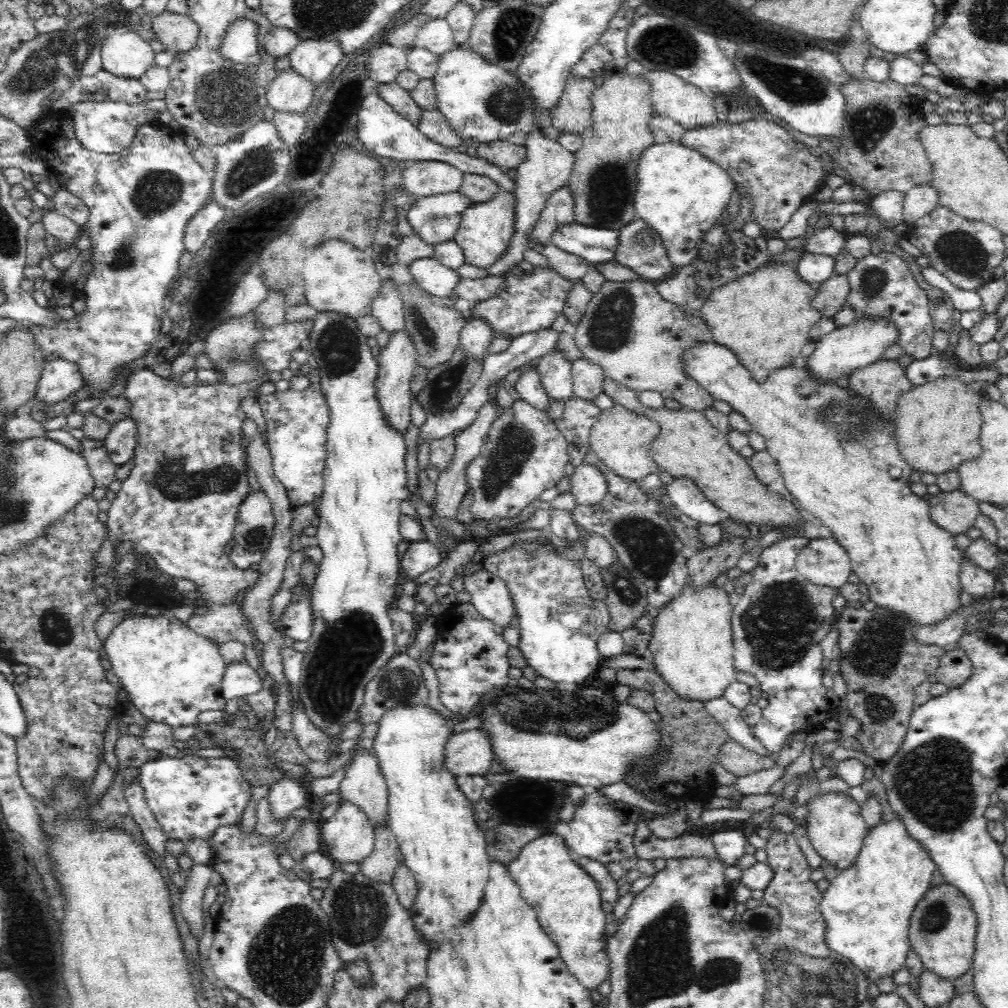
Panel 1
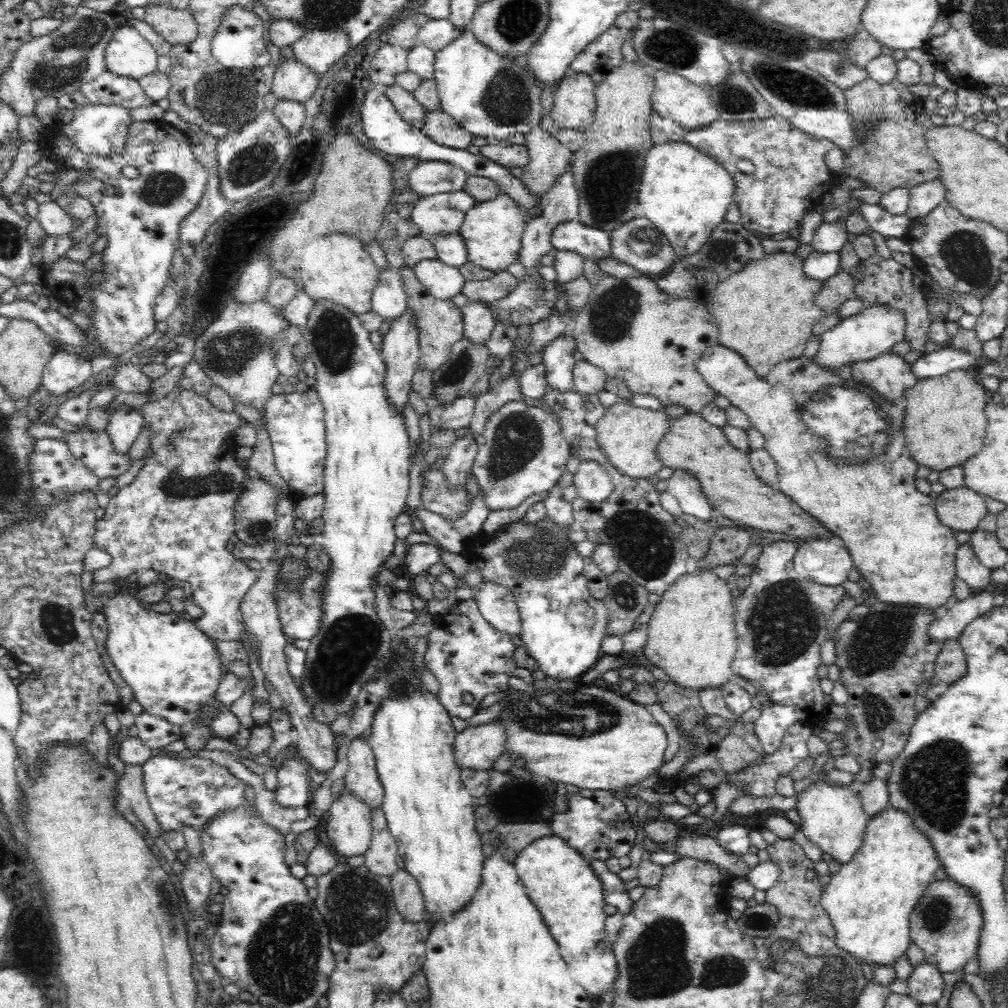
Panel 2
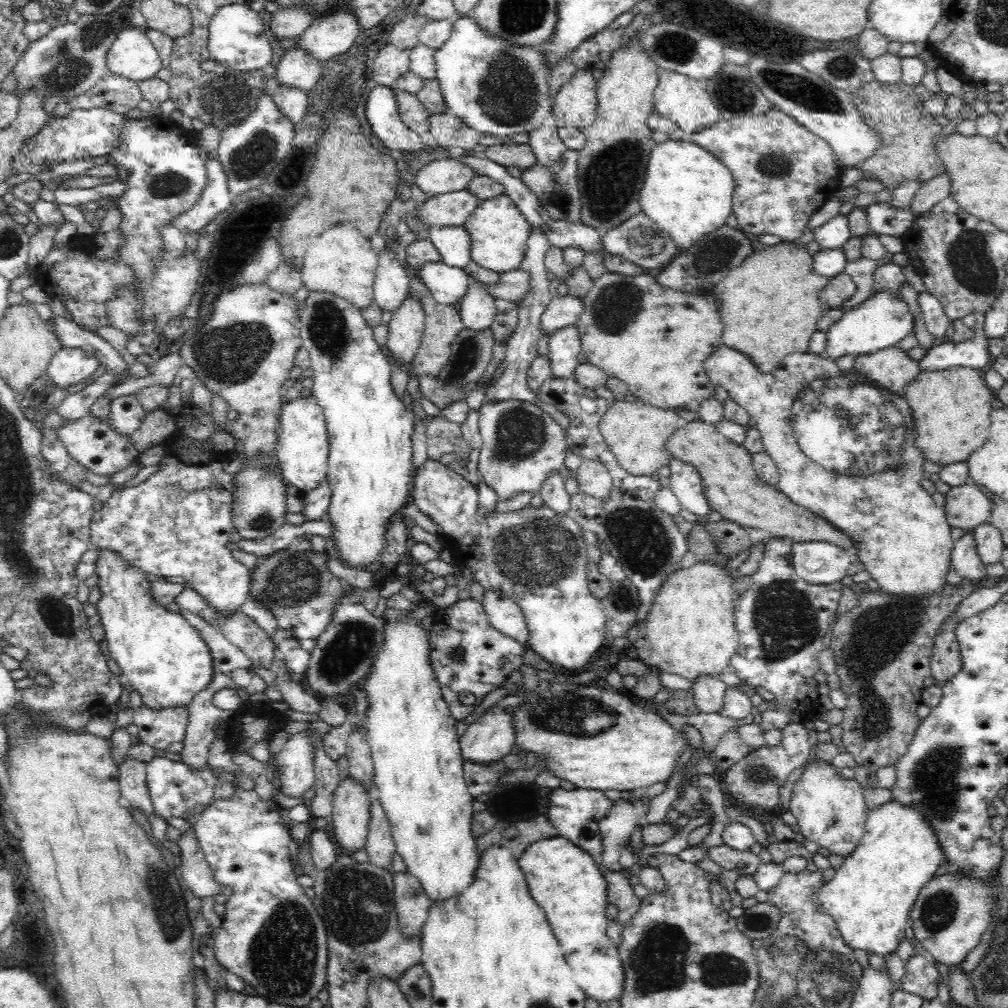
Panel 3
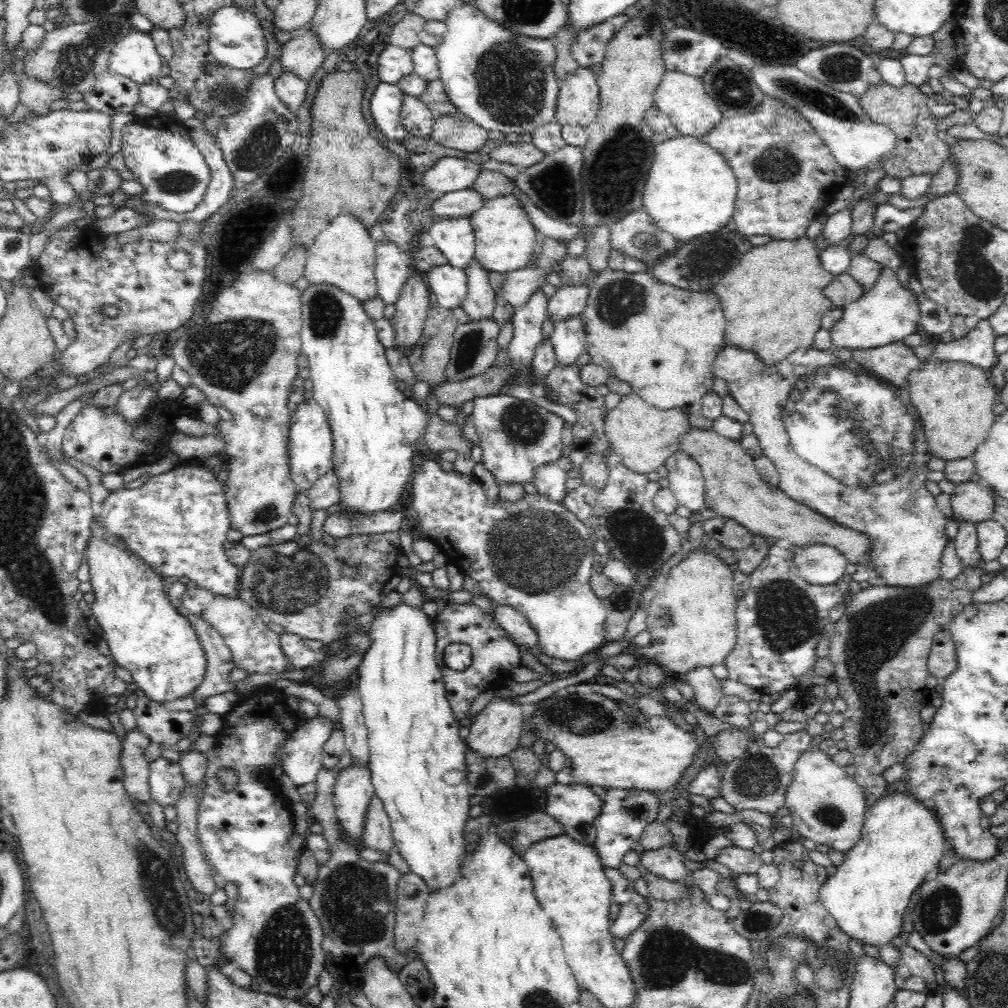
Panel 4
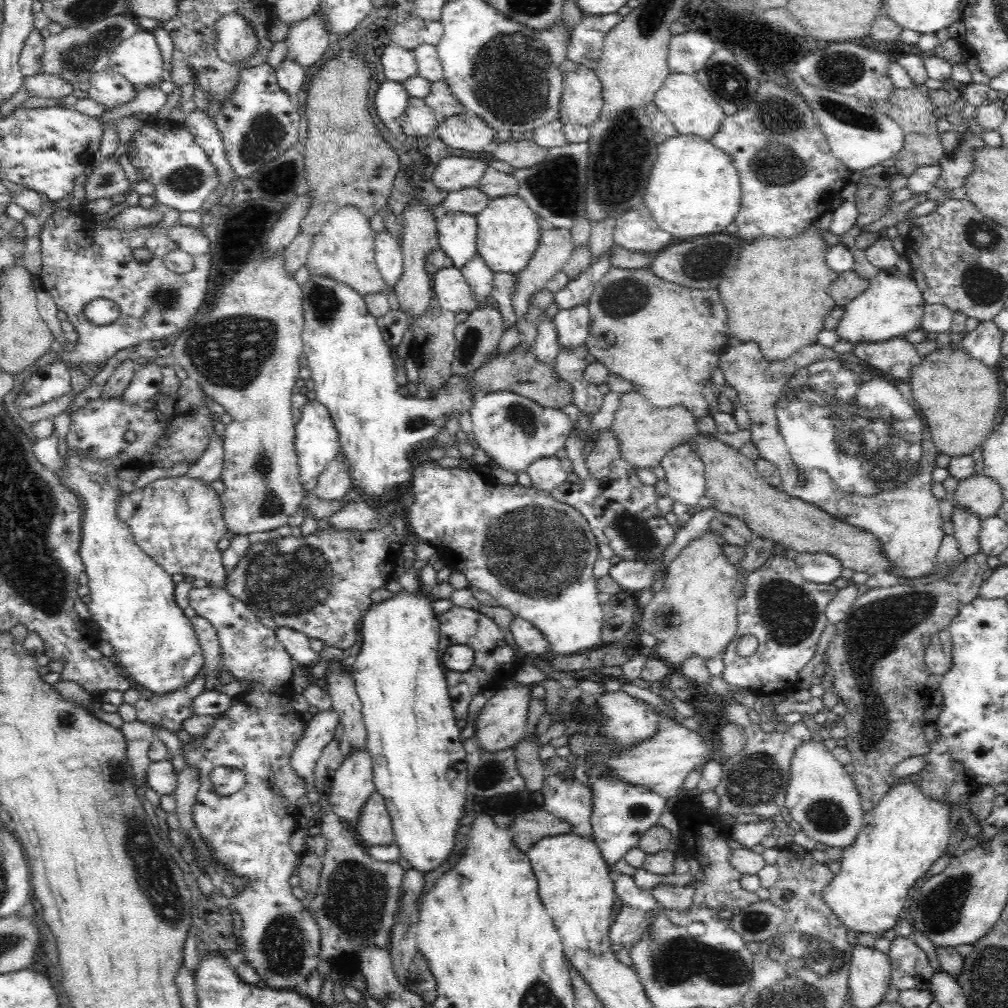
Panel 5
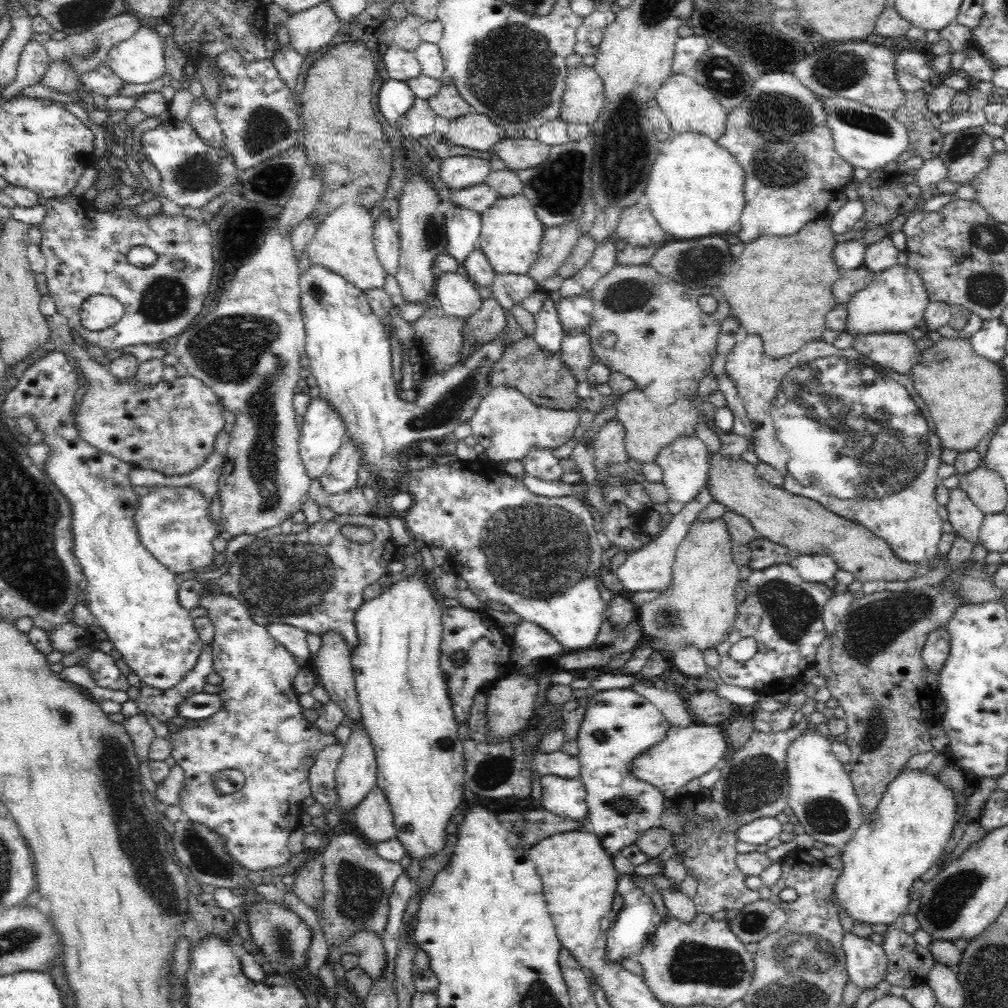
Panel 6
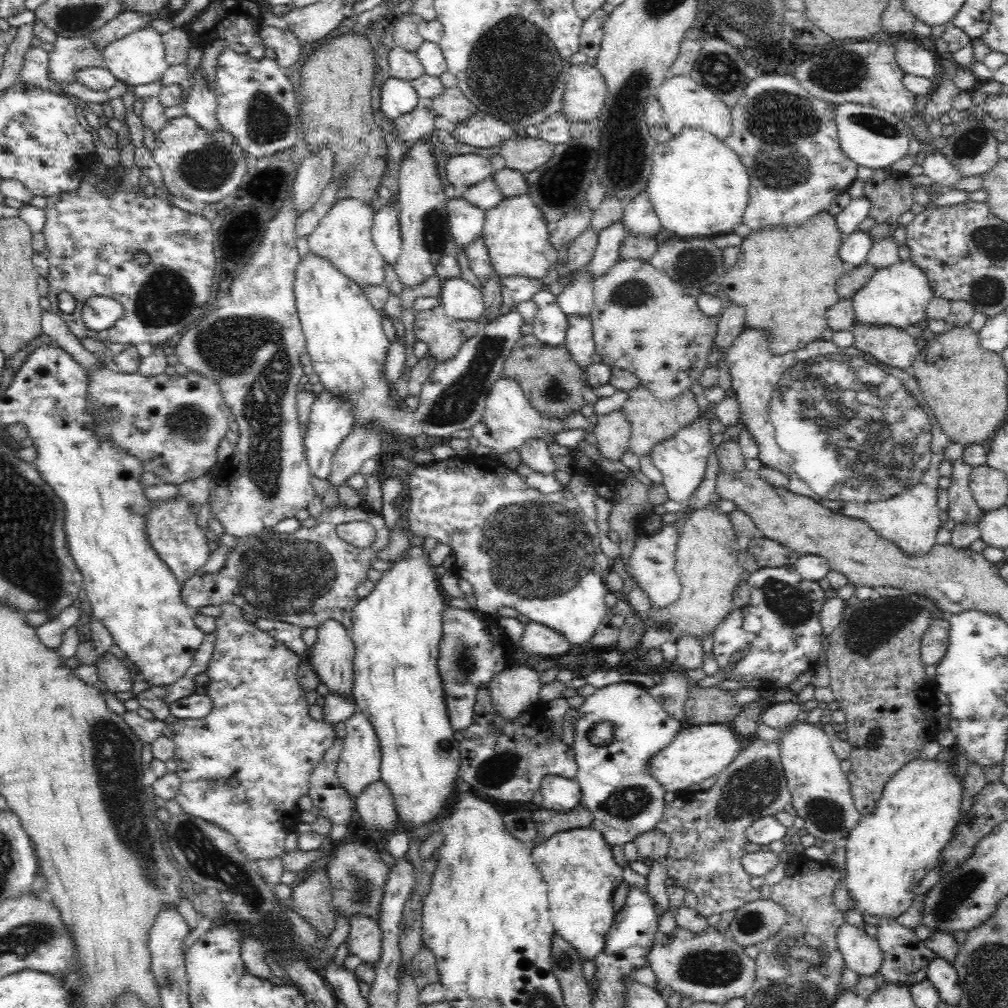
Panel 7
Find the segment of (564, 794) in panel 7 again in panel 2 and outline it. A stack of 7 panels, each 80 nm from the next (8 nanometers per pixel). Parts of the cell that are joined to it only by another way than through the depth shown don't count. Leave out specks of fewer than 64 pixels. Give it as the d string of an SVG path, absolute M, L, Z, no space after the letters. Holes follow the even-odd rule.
M580 789L566 794L567 808L564 812L552 812L550 826L553 834L563 838L574 850L588 859L620 859L634 846L636 831L632 829L630 813L626 806L607 790Z

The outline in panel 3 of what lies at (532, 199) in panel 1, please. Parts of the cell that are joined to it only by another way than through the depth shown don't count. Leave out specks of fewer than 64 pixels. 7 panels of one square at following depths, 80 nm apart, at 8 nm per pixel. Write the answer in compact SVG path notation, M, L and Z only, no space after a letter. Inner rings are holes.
M542 126L530 131L529 146L536 153L537 164L542 167L550 167L556 163L567 150L560 139L558 126Z

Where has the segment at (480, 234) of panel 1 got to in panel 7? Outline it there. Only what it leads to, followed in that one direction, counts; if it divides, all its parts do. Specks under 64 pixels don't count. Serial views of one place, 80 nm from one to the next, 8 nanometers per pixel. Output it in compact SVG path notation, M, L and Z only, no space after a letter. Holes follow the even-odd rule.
M529 195L505 199L494 210L486 211L483 238L494 272L502 279L522 276L547 281L549 269L559 260L549 241L551 227Z

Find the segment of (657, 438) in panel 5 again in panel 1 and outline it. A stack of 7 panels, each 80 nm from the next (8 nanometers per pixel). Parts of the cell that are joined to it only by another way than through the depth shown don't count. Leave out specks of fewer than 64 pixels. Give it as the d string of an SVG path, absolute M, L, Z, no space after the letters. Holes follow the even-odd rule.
M612 406L594 423L589 434L589 444L602 462L618 476L641 481L648 474L658 474L659 466L649 456L649 444L659 434L659 424L648 417L628 411L624 406Z

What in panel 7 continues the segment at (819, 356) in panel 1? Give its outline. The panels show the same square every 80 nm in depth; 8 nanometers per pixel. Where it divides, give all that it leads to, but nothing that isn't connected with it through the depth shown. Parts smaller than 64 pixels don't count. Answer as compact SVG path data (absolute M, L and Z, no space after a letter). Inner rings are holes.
M900 260L889 268L877 269L873 277L851 299L857 322L864 322L866 325L897 326L905 330L907 326L924 324L927 306L933 297L932 285L929 284L924 271L910 260Z

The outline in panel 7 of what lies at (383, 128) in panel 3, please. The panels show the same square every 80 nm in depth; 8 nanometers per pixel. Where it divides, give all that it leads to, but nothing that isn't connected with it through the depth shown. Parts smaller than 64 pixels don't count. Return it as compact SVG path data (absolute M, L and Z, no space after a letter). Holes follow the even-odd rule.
M390 77L380 90L381 110L390 120L412 112L421 101L411 81Z

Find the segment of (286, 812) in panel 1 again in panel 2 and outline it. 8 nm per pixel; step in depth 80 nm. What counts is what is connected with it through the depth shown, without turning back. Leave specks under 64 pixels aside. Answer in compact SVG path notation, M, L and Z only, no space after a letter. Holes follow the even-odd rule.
M292 742L288 748L295 753L288 753L278 763L278 783L274 789L276 800L278 804L284 805L284 808L309 806L307 800L311 782L310 764L295 742Z

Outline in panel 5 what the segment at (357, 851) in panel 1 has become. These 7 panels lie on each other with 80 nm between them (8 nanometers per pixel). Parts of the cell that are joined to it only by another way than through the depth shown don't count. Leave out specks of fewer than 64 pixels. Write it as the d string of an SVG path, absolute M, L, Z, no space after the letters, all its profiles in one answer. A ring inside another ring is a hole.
M367 746L354 749L332 777L332 796L328 805L338 818L356 824L358 814L370 794L377 790L374 782L373 759Z

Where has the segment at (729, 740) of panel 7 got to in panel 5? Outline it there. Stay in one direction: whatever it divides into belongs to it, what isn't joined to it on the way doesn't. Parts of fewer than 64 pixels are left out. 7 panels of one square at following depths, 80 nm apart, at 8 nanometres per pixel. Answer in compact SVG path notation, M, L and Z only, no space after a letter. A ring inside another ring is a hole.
M661 716L656 736L646 742L640 742L638 746L633 746L632 750L620 754L618 758L610 758L607 762L607 770L620 781L628 782L630 785L645 786L666 800L674 799L690 772L703 768L712 760L721 759L714 741L708 736L706 740L697 730L684 728L676 721Z

